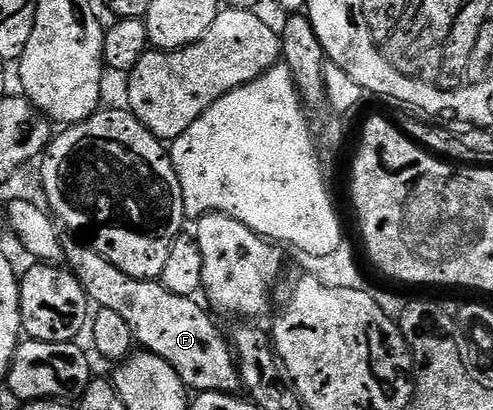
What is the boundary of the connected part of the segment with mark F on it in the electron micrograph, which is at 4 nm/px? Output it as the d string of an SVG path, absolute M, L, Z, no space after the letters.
M73 238L64 239L68 267L80 278L90 302L111 309L127 320L140 349L167 360L190 391L214 390L220 394L233 394L242 389L241 374L237 371L237 359L230 343L223 330L221 334L220 328L213 323L214 315L204 305L201 307L196 297L176 295L157 280L127 276L92 246Z

